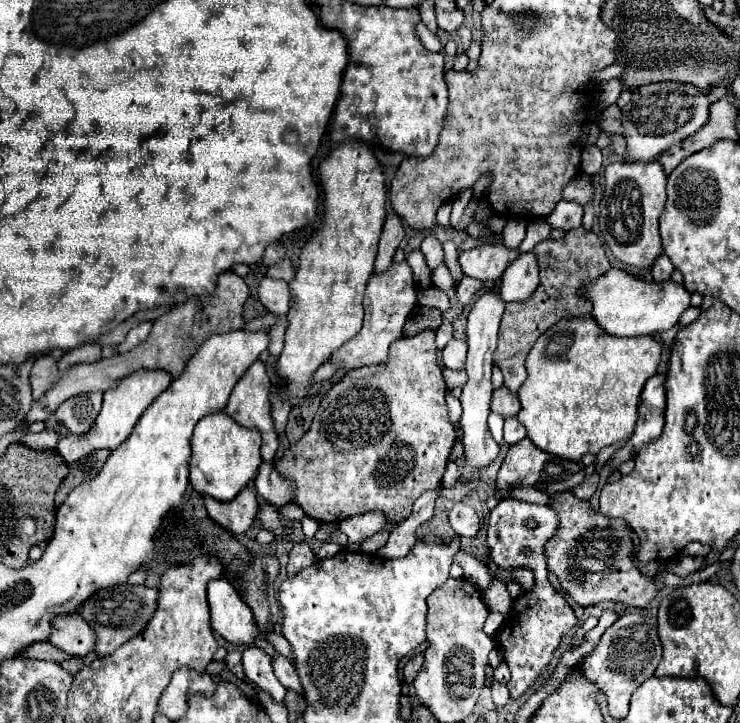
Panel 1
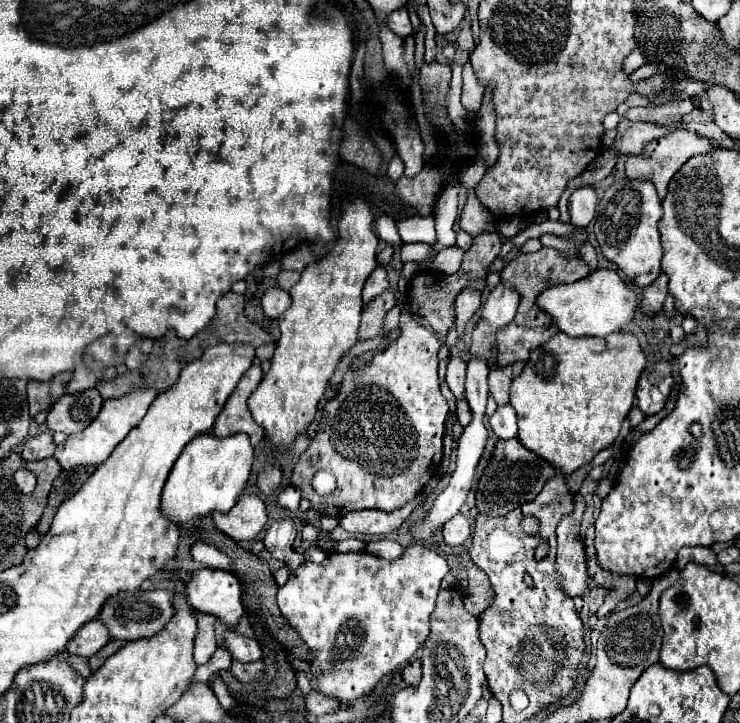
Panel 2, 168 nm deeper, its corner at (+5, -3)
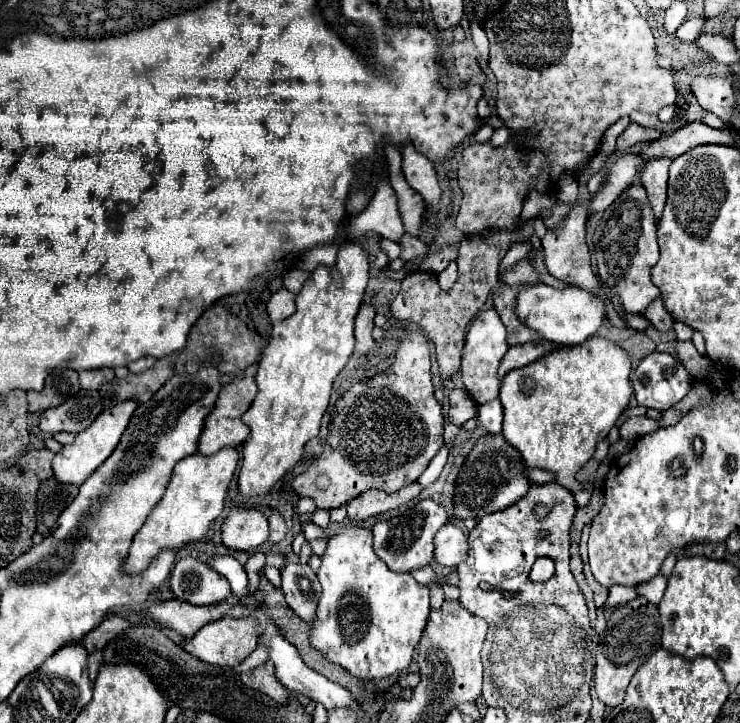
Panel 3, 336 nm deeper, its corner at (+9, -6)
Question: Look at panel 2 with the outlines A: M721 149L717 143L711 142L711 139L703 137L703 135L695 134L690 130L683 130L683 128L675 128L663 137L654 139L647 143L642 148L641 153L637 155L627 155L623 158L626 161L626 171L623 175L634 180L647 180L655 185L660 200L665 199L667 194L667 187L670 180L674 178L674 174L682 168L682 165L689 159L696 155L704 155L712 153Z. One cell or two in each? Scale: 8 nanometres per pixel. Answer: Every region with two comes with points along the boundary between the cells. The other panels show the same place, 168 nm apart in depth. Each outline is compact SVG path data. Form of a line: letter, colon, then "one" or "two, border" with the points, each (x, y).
A: one

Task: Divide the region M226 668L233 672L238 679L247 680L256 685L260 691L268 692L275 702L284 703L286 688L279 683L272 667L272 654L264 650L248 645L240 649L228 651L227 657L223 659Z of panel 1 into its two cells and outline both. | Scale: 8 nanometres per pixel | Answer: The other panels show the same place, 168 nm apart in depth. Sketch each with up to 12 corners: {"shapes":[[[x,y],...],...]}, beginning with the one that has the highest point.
{"shapes":[[[248,645],[242,650],[246,680],[275,702],[286,688],[272,667],[272,654]],[[242,650],[228,651],[223,660],[234,676],[246,680]]]}

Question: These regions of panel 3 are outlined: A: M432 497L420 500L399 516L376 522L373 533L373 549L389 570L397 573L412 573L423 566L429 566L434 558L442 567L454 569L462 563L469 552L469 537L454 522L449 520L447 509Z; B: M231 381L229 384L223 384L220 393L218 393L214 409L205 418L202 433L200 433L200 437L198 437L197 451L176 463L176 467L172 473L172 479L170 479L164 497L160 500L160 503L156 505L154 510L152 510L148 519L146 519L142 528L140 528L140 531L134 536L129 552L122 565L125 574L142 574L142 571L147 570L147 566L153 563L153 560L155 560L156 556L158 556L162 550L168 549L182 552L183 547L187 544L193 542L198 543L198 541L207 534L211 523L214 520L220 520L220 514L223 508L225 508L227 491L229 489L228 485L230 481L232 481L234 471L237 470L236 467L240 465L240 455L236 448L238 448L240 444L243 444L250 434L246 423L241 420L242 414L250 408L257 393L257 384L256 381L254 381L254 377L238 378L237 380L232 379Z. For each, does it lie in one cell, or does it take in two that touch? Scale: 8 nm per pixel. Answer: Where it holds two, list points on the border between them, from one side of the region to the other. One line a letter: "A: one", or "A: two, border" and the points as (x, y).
A: two, border (449, 520), (433, 536), (434, 557)
B: two, border (235, 449), (229, 446), (222, 447), (210, 455), (199, 453), (197, 450)

